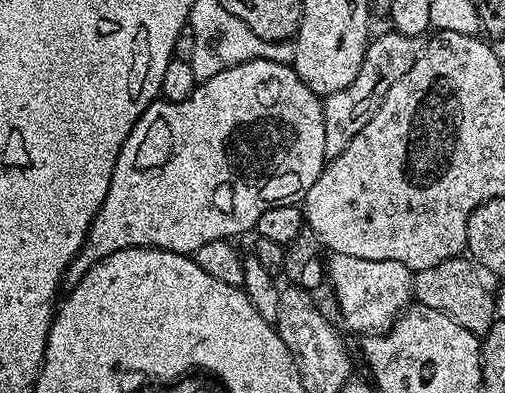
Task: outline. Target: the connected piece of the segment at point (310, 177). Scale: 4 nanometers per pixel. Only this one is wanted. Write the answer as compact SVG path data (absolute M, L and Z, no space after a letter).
M253 59L241 63L237 67L229 67L217 75L210 77L208 81L199 81L195 90L185 99L180 101L165 101L156 99L151 106L144 111L133 131L125 139L117 155L117 163L113 167L113 175L109 179L109 191L101 203L101 207L95 212L93 223L87 232L85 243L79 249L78 255L67 264L63 273L62 284L70 287L76 285L86 275L87 270L102 257L113 255L113 251L122 249L164 249L174 253L193 255L201 243L213 243L213 239L235 239L238 233L251 233L254 230L257 219L269 207L274 205L286 205L302 198L304 193L317 183L325 164L325 119L323 118L323 102L319 94L309 91L305 83L296 75L294 68L281 63L273 63L269 59Z

